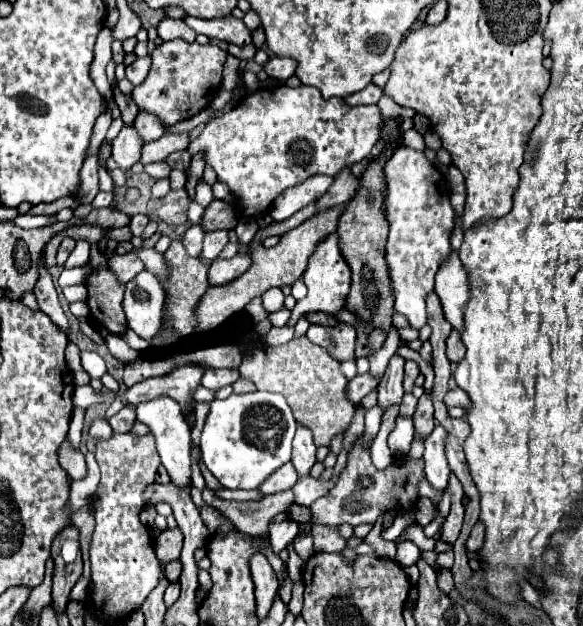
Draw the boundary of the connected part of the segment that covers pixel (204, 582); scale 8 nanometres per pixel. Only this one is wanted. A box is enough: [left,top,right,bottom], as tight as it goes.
[196,570,212,604]

